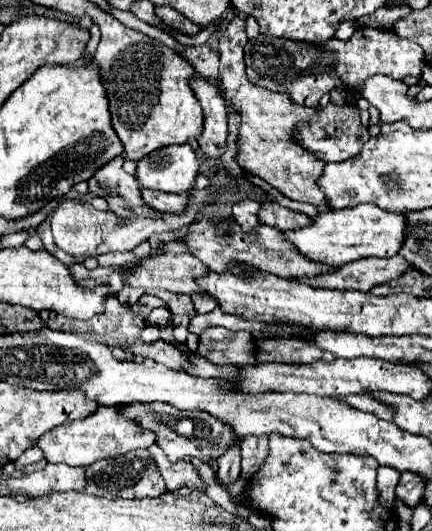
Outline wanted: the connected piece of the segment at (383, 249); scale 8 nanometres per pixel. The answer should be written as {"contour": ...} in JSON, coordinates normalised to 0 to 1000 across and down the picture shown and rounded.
{"contour":[[[831,384],[817,392],[738,399],[715,426],[674,433],[674,437],[655,437],[655,444],[711,490],[780,505],[803,493],[831,490],[831,486],[854,486],[854,482],[905,486],[905,482],[914,482],[933,460],[938,426],[942,426],[938,403],[891,399],[868,384]]]}

